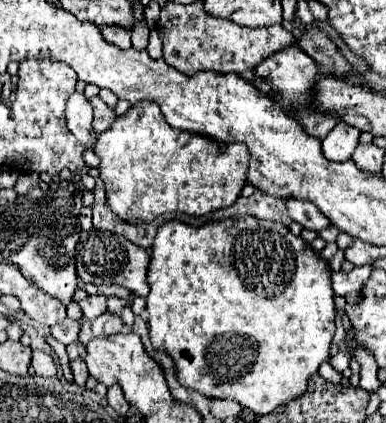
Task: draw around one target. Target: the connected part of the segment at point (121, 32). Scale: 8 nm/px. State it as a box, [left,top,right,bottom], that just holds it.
[99,25,131,49]

